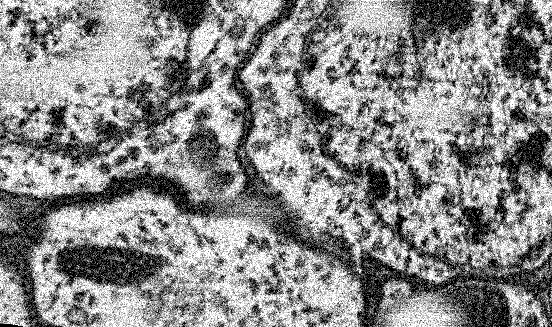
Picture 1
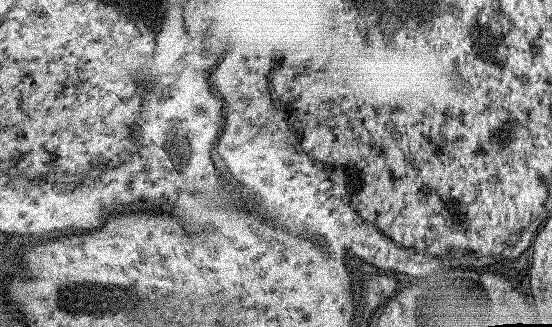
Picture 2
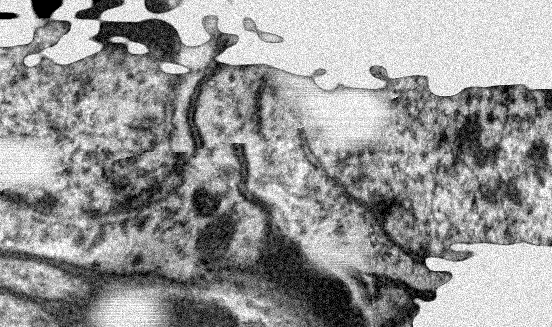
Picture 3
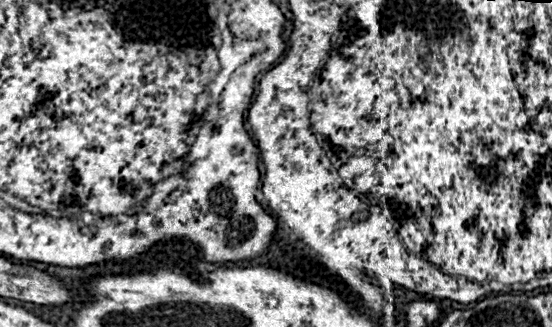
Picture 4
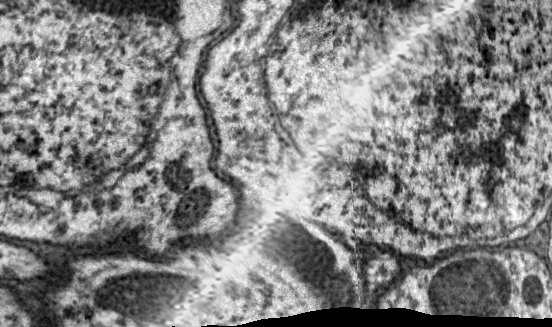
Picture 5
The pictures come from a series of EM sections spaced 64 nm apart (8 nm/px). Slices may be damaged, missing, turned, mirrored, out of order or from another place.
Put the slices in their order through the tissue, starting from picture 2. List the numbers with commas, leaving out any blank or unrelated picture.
2, 1, 4, 5, 3

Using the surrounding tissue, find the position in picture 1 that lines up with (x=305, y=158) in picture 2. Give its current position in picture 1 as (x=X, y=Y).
(x=331, y=160)

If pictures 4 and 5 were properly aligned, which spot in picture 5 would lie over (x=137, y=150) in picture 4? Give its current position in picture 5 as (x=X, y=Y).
(x=92, y=121)

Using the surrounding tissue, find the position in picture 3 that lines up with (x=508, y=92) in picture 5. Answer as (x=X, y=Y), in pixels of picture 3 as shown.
(x=527, y=131)

